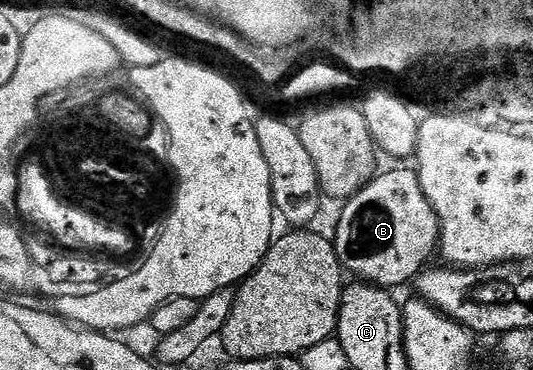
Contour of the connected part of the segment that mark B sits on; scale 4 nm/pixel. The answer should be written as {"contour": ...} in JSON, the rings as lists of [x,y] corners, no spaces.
{"contour":[[[412,168],[378,172],[373,180],[366,183],[354,197],[348,198],[342,205],[345,206],[342,207],[341,218],[337,221],[337,237],[332,238],[332,243],[337,248],[342,270],[346,274],[354,273],[357,276],[354,278],[362,282],[390,291],[396,290],[396,285],[405,285],[409,280],[410,284],[430,264],[429,256],[438,252],[441,228]]]}

